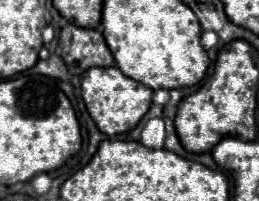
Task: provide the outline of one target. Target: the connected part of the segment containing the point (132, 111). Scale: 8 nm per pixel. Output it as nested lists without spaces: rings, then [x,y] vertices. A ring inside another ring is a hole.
[[[116,66],[90,68],[82,80],[82,98],[86,102],[86,108],[92,116],[92,120],[100,128],[100,132],[104,132],[108,136],[116,136],[116,134],[130,132],[142,120],[142,116],[148,112],[148,108],[152,104],[152,90],[146,88],[144,84],[124,76]]]

